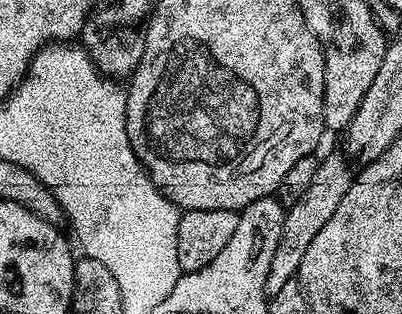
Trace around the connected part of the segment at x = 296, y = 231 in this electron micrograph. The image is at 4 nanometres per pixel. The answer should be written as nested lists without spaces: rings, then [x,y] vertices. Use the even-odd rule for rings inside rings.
[[[341,153],[330,154],[325,159],[319,161],[316,168],[316,176],[312,176],[312,184],[308,184],[304,196],[296,200],[296,204],[285,207],[284,228],[280,232],[280,244],[276,244],[276,252],[272,256],[272,264],[268,272],[266,281],[267,295],[273,295],[283,288],[288,281],[297,279],[300,260],[308,253],[308,247],[312,245],[312,240],[316,240],[316,235],[320,233],[320,228],[332,220],[332,215],[336,212],[336,207],[340,205],[340,200],[344,200],[344,192],[348,192],[352,181],[352,169],[345,162],[347,159]]]

